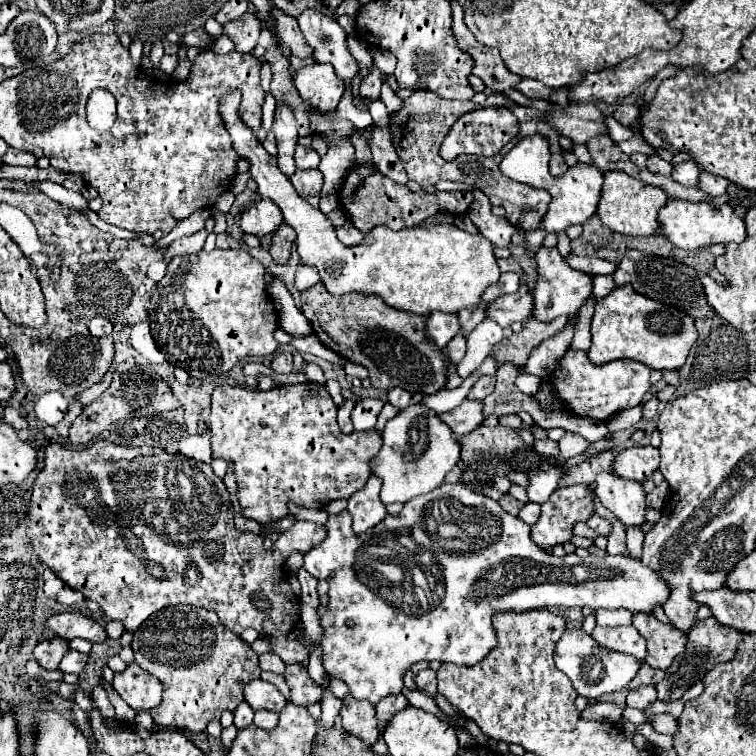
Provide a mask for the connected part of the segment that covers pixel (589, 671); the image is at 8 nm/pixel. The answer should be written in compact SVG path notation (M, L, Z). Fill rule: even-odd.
M581 627L563 633L561 641L555 647L555 665L571 679L575 691L587 699L597 699L605 693L621 691L623 687L627 687L627 683L637 675L641 667L641 663L631 655L599 647L599 643L595 643L595 639L587 635Z

